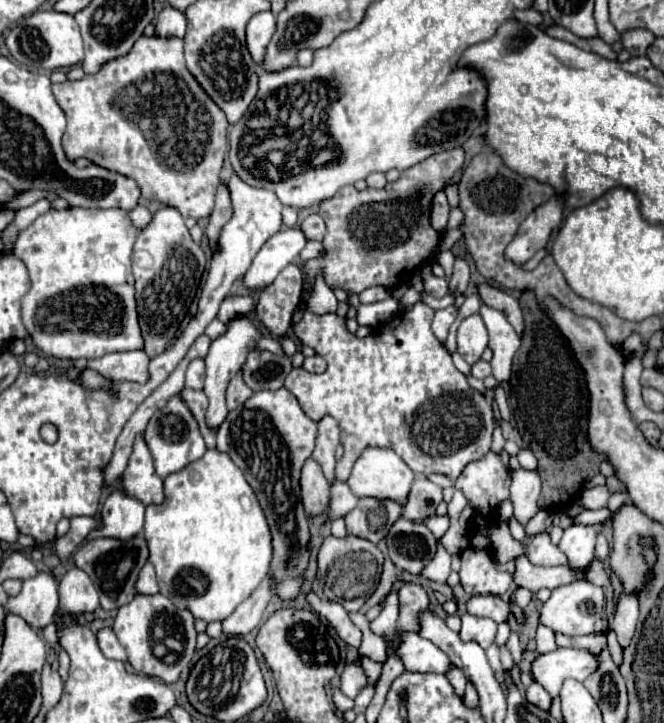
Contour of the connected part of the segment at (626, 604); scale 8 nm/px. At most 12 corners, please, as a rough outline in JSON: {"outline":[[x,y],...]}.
{"outline":[[621,595],[613,631],[625,649],[639,617],[637,595]]}

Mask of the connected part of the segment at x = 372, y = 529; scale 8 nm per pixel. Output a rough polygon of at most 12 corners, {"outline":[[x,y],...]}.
{"outline":[[373,497],[359,505],[345,515],[347,531],[371,543],[379,543],[391,525],[401,517],[403,507],[383,507]]}

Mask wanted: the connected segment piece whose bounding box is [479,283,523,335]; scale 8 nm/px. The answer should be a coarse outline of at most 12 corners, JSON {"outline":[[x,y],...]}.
{"outline":[[479,285],[485,305],[499,309],[523,335],[523,311],[519,301],[505,291]]}

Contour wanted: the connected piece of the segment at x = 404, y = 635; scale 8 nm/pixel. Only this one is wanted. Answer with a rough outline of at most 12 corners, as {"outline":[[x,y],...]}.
{"outline":[[395,631],[395,655],[411,673],[447,673],[449,657],[411,631]]}

